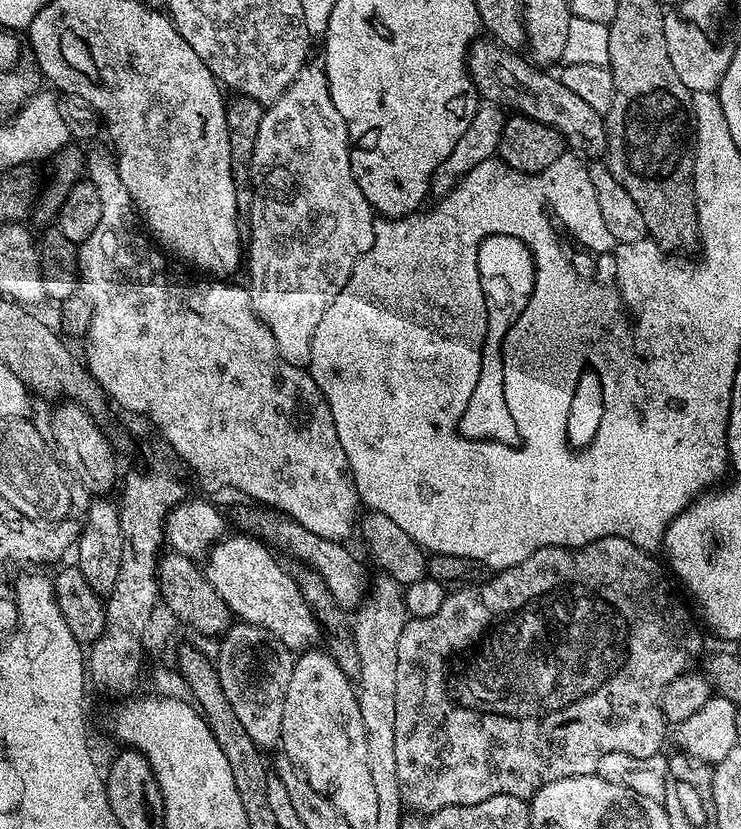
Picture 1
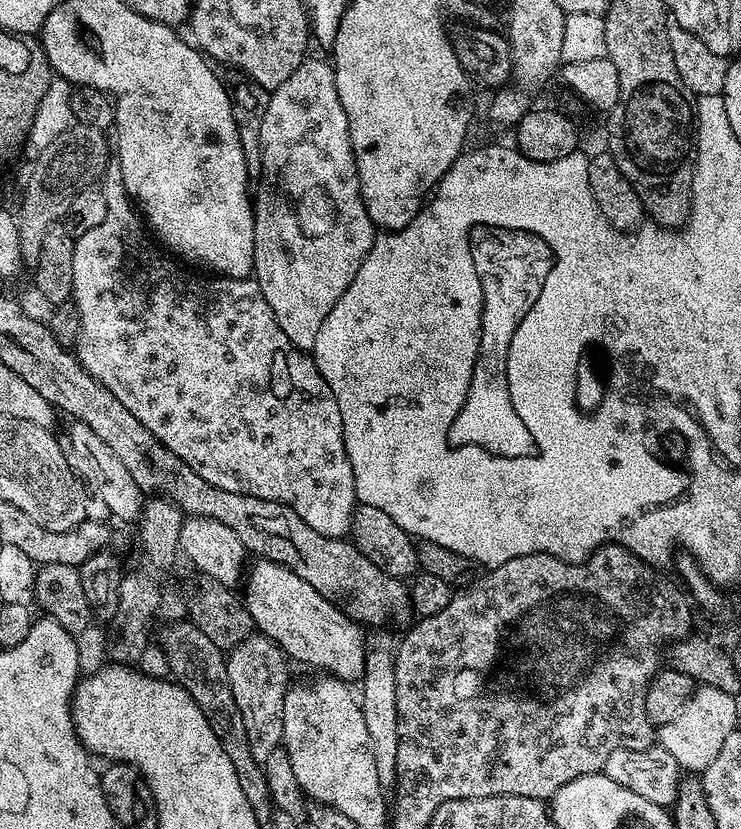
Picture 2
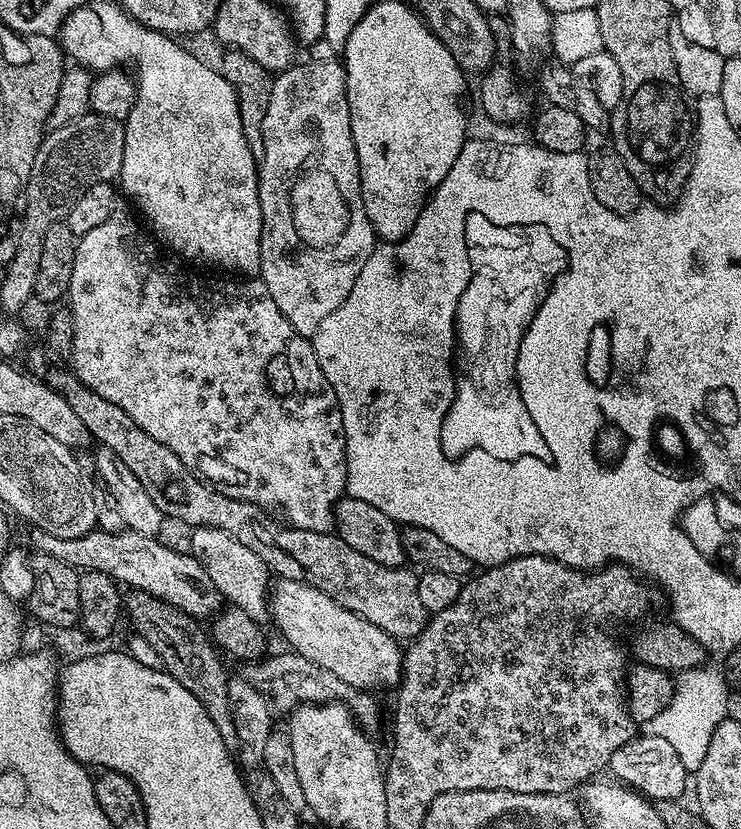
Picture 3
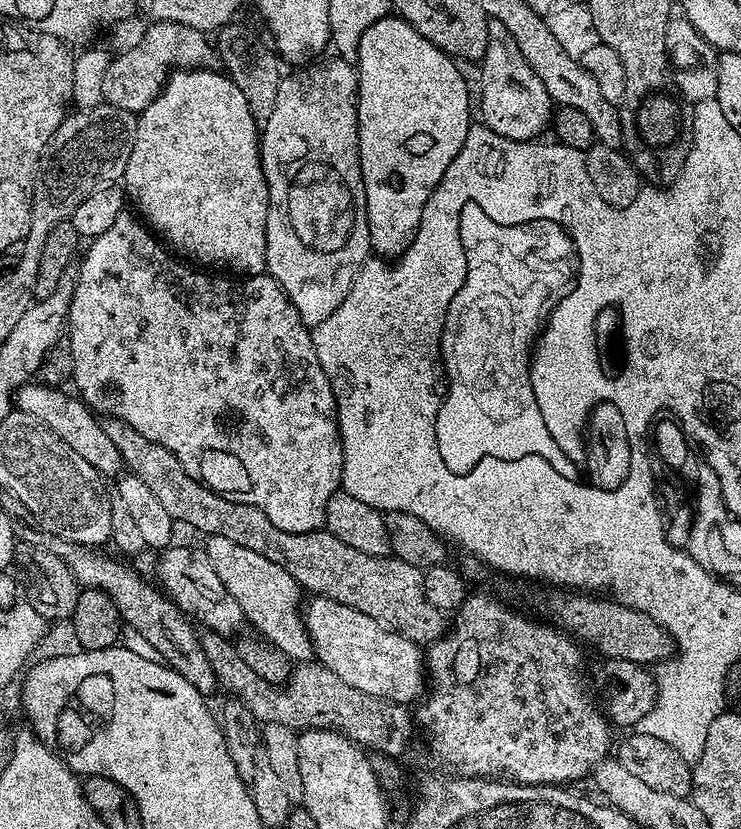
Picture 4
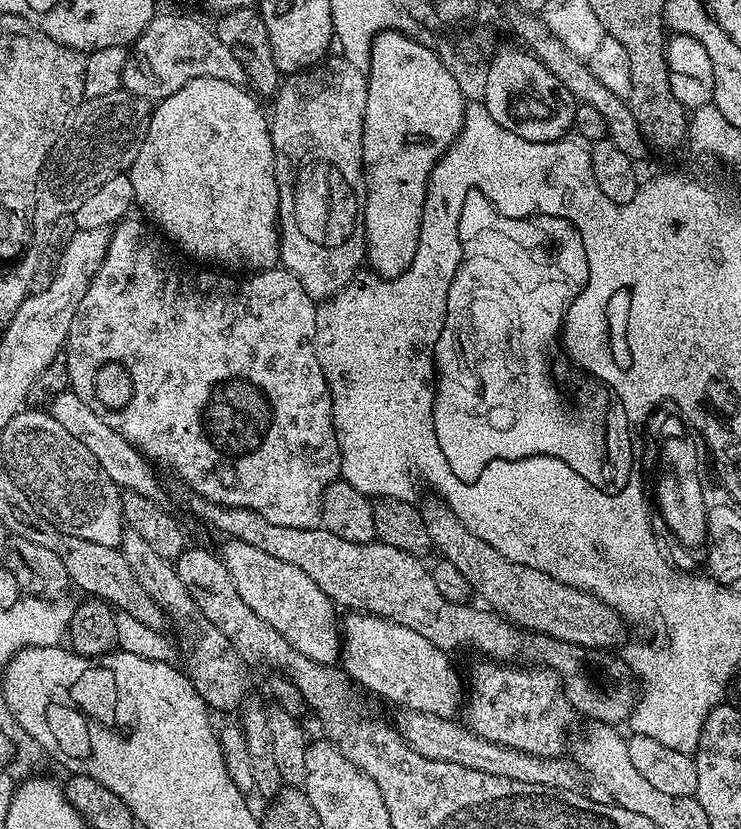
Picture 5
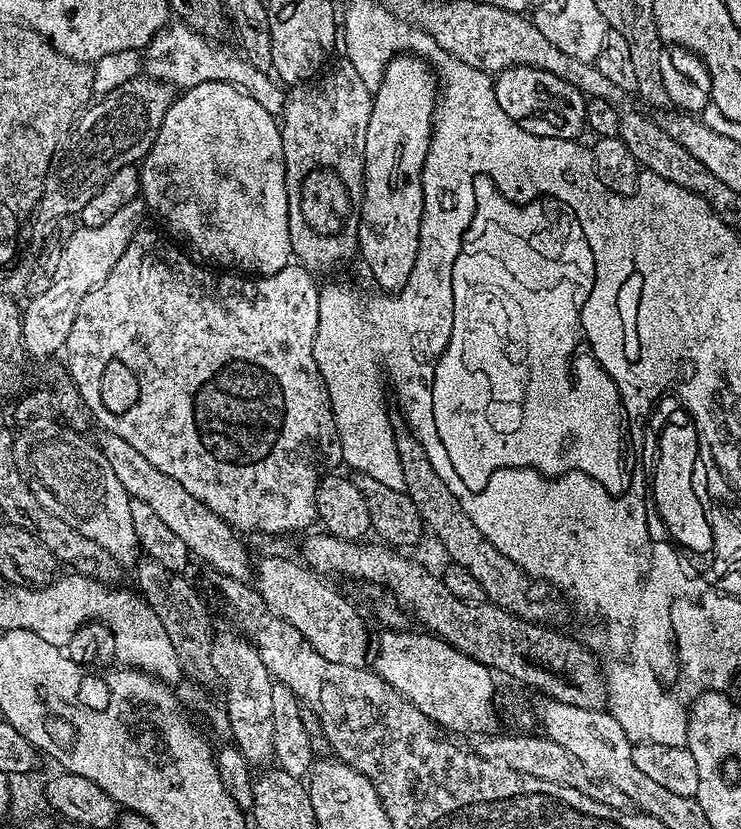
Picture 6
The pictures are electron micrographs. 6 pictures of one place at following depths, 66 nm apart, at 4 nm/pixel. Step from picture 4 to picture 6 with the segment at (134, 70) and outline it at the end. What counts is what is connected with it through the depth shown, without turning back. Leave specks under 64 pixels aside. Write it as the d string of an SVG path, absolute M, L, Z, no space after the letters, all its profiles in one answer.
M179 22L165 25L151 39L148 47L144 50L143 67L151 79L161 80L180 90L187 90L202 85L204 82L222 81L250 93L254 102L265 107L267 113L278 116L283 113L285 108L287 93L283 85L269 73L258 70L237 49L222 47L221 43L210 40Z

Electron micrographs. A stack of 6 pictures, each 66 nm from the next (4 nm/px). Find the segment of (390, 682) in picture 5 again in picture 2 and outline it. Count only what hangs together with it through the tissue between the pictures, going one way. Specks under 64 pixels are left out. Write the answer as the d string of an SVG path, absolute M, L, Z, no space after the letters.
M257 559L255 563L248 572L244 594L242 592L242 601L249 610L255 631L270 637L289 661L320 668L316 670L338 680L359 681L364 674L365 629L318 594L310 582L298 578L294 570L269 560Z

